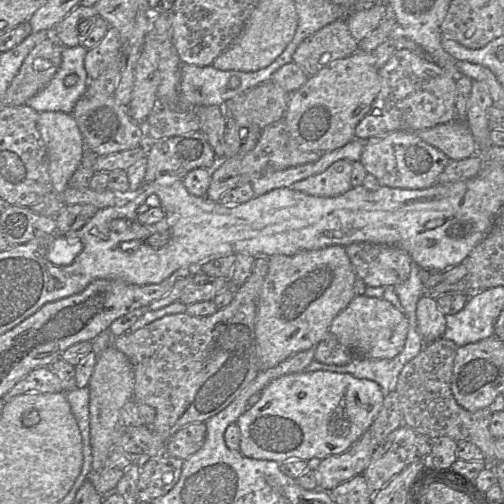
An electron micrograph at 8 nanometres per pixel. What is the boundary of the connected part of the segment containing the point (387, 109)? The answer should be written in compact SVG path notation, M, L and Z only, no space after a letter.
M397 49L379 69L380 91L371 104L368 113L355 127L354 137L367 140L393 131L413 131L431 128L456 119L456 80L436 63L408 49Z

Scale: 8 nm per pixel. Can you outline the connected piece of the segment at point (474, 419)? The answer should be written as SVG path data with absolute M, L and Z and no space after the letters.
M439 338L425 343L421 352L401 370L396 387L404 424L417 434L437 438L449 437L456 442L468 441L475 444L484 454L489 465L498 462L495 439L489 430L492 412L489 407L468 411L458 404L451 390L454 360L458 346L451 340Z

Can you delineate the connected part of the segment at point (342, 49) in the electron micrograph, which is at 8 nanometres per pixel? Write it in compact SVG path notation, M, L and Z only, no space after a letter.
M345 19L336 20L303 40L295 50L292 62L300 66L308 76L313 76L330 63L352 55L359 49Z

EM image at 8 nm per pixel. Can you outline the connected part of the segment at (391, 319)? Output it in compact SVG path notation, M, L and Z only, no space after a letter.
M355 296L331 322L329 333L349 349L355 357L390 359L404 348L409 331L406 315L384 298Z

